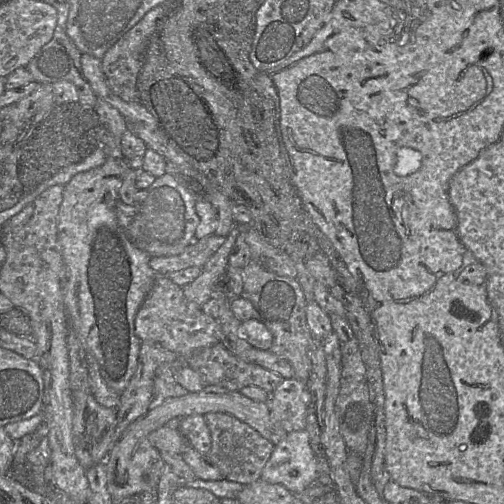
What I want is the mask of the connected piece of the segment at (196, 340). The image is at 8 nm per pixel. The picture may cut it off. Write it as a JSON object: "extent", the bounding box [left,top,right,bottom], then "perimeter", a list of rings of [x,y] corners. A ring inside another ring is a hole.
{"extent":[135,275,221,357],"perimeter":[[[159,275],[135,317],[135,334],[143,341],[155,341],[163,347],[185,357],[193,351],[221,343],[221,330],[217,319],[207,315],[202,306],[188,301],[183,288],[172,282],[167,275]]]}

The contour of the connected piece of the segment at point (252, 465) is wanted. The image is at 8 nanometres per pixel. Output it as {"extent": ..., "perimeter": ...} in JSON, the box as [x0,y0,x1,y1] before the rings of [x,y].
{"extent":[204,412,274,485],"perimeter":[[[222,412],[204,415],[211,434],[211,449],[205,456],[216,466],[225,480],[248,485],[260,479],[274,446],[255,429],[237,418]]]}

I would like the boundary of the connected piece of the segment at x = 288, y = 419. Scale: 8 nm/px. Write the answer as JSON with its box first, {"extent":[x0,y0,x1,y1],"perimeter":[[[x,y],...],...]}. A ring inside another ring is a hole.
{"extent":[266,379,312,433],"perimeter":[[[284,379],[266,401],[274,417],[289,433],[306,428],[306,416],[312,395],[306,383],[296,379]]]}

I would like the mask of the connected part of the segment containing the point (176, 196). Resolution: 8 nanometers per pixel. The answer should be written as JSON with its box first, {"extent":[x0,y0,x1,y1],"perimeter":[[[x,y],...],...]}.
{"extent":[116,173,200,257],"perimeter":[[[169,173],[157,177],[146,190],[139,190],[138,203],[127,205],[120,199],[116,204],[119,225],[126,231],[129,240],[138,248],[148,252],[152,257],[173,256],[181,254],[196,238],[195,233],[200,218],[195,209],[196,199]]]}

